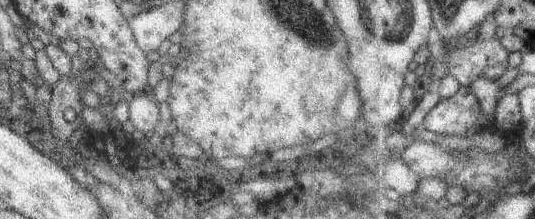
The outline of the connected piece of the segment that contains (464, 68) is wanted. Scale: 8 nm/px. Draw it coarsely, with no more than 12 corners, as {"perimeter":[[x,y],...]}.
{"perimeter":[[495,35],[445,53],[448,74],[472,86],[490,65],[508,64]]}

